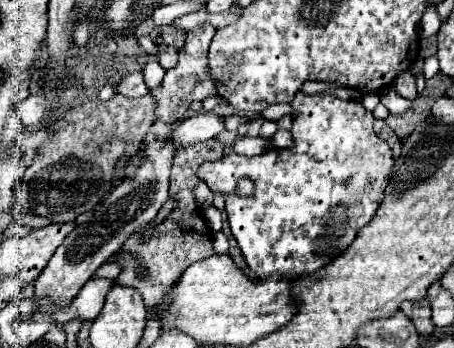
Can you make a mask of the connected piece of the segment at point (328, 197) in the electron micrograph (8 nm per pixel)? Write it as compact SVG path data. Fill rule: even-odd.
M297 93L291 105L299 111L291 127L295 139L293 149L269 147L257 157L243 157L229 151L221 159L205 161L197 169L197 177L205 181L211 191L225 197L225 211L233 237L237 239L249 269L257 277L271 273L299 277L301 273L313 273L329 263L329 259L335 259L345 247L349 247L353 237L357 237L357 231L375 215L393 169L391 149L375 135L375 117L359 101L343 101L329 93ZM239 179L253 181L255 189L251 195L237 195Z

